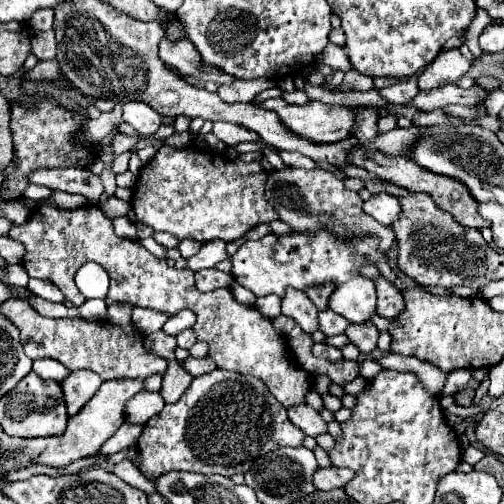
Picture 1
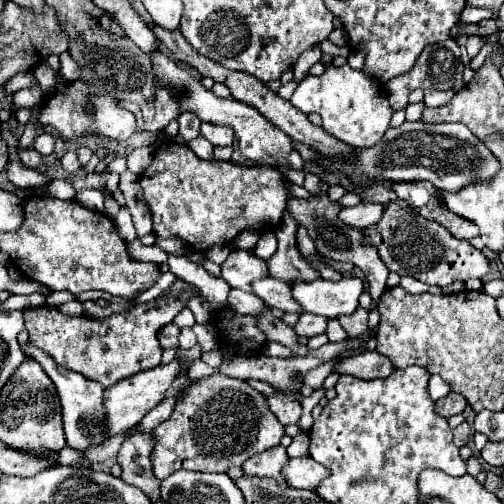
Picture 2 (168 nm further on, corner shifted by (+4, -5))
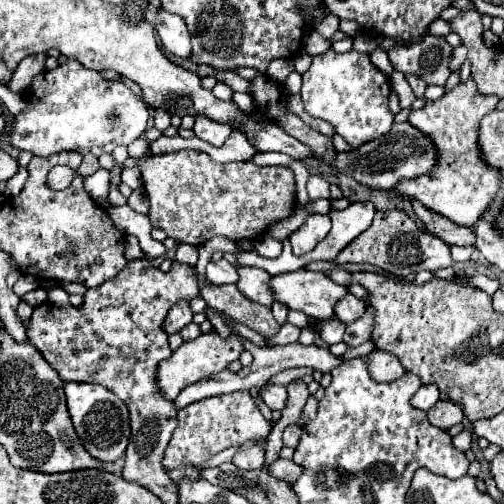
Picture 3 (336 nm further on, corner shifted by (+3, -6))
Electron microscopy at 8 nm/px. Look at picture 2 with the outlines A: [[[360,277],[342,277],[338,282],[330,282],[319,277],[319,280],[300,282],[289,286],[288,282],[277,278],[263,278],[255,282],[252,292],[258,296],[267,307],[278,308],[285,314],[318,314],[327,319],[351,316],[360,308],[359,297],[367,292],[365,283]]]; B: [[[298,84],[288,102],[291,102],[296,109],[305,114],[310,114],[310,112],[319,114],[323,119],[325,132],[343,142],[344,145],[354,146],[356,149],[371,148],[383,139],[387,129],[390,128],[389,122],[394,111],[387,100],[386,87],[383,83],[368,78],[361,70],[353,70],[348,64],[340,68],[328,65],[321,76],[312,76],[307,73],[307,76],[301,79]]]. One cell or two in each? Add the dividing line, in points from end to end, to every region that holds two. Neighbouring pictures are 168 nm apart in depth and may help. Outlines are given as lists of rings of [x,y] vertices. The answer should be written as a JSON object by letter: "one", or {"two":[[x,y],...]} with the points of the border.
{"A":{"two":[[292,285],[292,297],[304,311]]},"B":"one"}

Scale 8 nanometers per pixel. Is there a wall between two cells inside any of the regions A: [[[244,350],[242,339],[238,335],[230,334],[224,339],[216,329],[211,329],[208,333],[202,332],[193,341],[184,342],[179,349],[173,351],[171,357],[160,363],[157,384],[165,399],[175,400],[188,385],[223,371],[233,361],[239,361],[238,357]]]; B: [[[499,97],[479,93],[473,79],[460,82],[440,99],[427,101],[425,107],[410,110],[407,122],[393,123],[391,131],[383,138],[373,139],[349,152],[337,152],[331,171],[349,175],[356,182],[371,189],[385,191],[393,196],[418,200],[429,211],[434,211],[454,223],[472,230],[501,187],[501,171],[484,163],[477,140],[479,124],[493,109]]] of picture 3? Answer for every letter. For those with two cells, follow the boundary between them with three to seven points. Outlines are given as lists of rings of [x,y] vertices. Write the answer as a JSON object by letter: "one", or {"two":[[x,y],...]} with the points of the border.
{"A":"one","B":{"two":[[406,122],[429,138],[436,160],[430,170],[413,178],[405,177],[386,191]]}}

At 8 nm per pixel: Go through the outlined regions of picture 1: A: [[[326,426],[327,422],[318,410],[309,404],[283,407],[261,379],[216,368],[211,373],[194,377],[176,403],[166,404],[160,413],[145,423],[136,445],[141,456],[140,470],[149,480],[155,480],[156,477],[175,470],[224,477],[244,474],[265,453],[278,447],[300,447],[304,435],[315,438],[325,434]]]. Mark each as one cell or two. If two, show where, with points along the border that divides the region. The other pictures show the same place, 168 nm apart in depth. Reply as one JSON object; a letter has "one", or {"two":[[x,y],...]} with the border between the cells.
{"A":{"two":[[286,408],[286,417],[304,434]]}}

